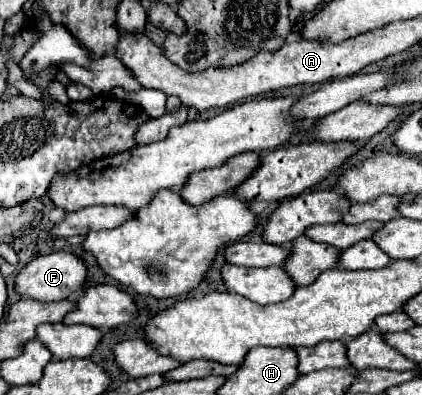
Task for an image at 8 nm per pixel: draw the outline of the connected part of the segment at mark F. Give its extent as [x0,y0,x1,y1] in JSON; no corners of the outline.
[16,251,88,301]

